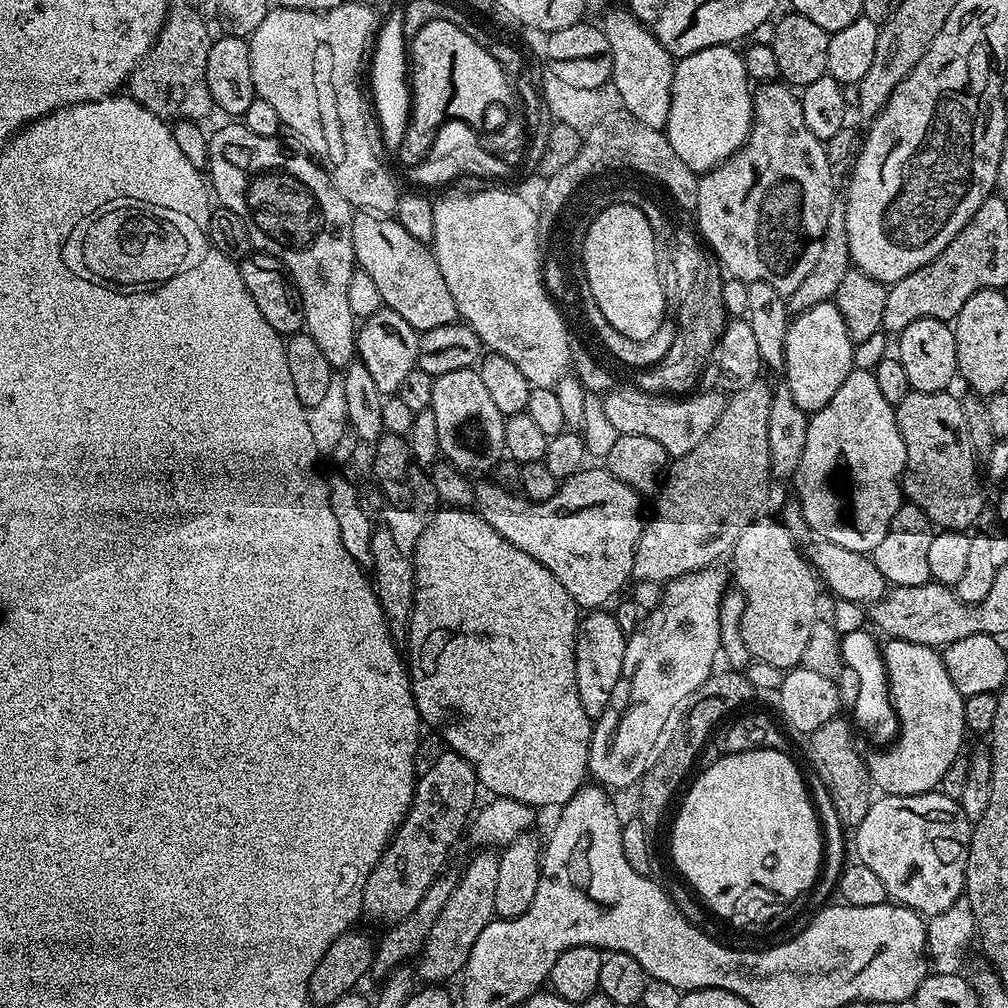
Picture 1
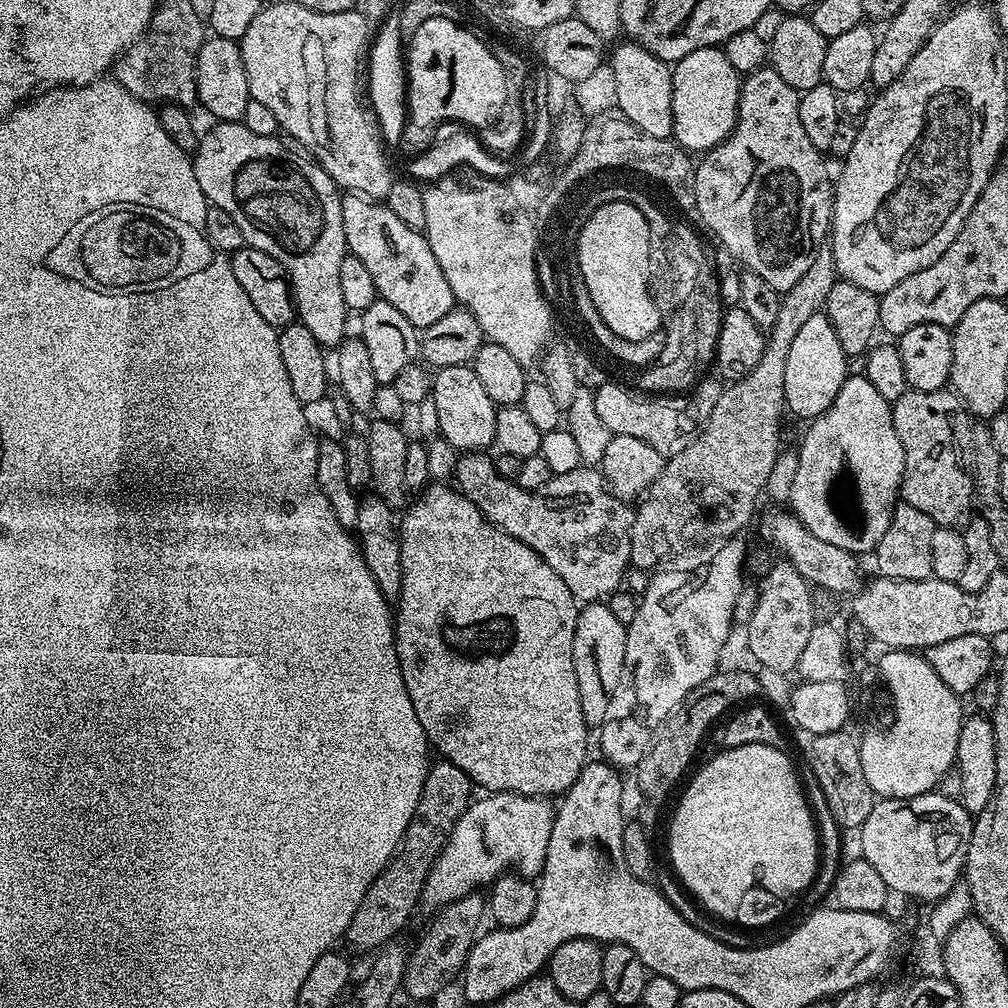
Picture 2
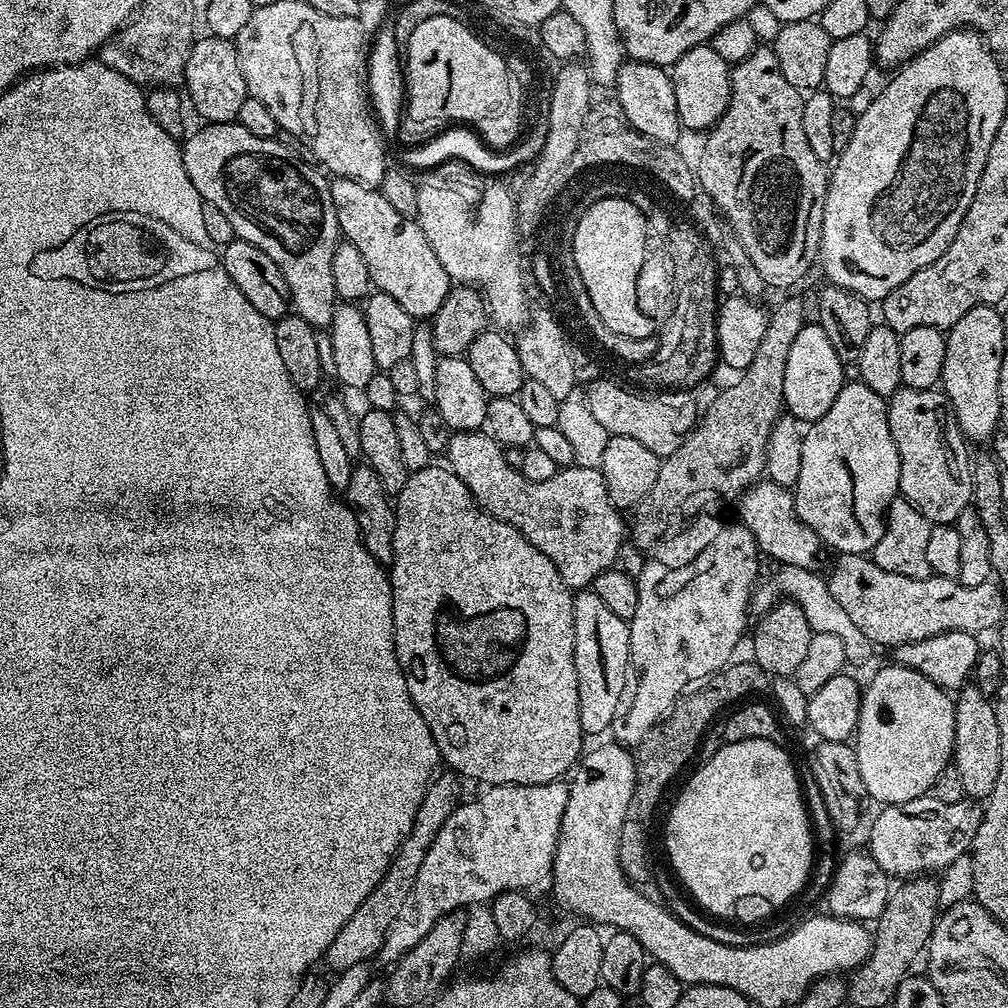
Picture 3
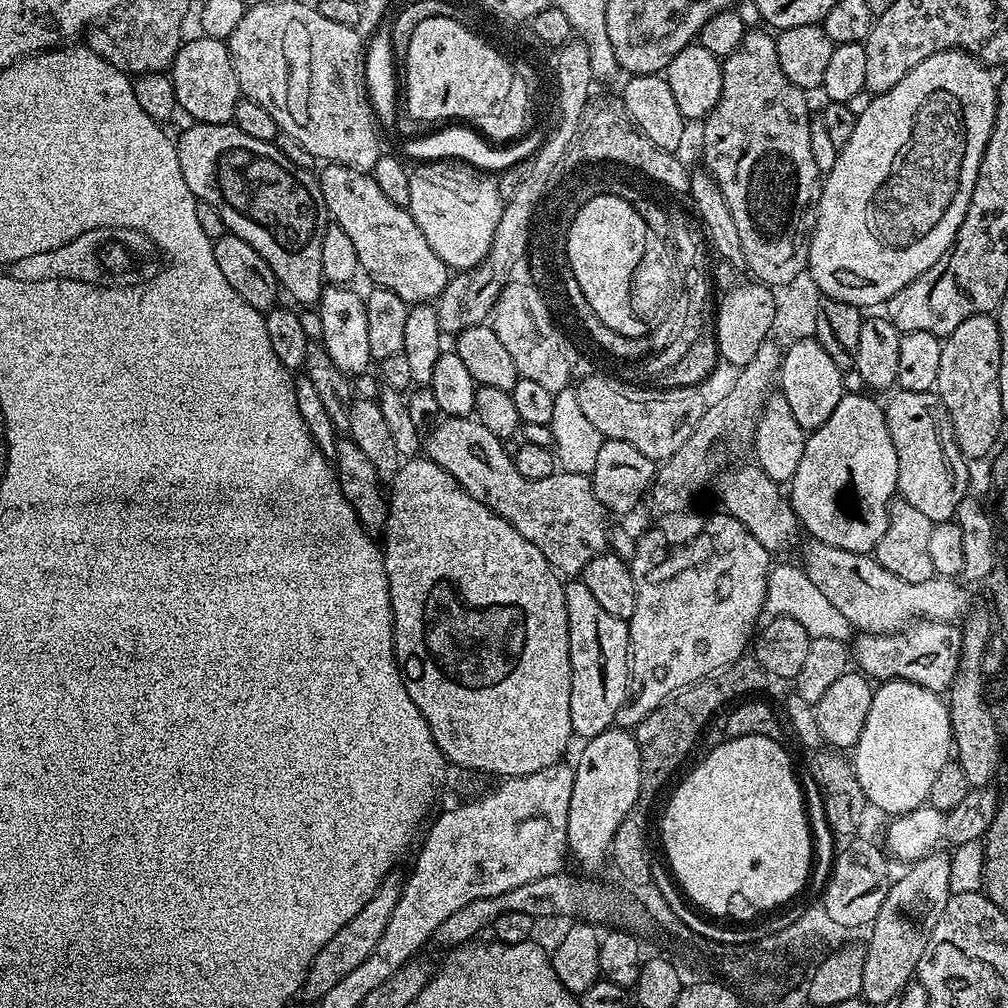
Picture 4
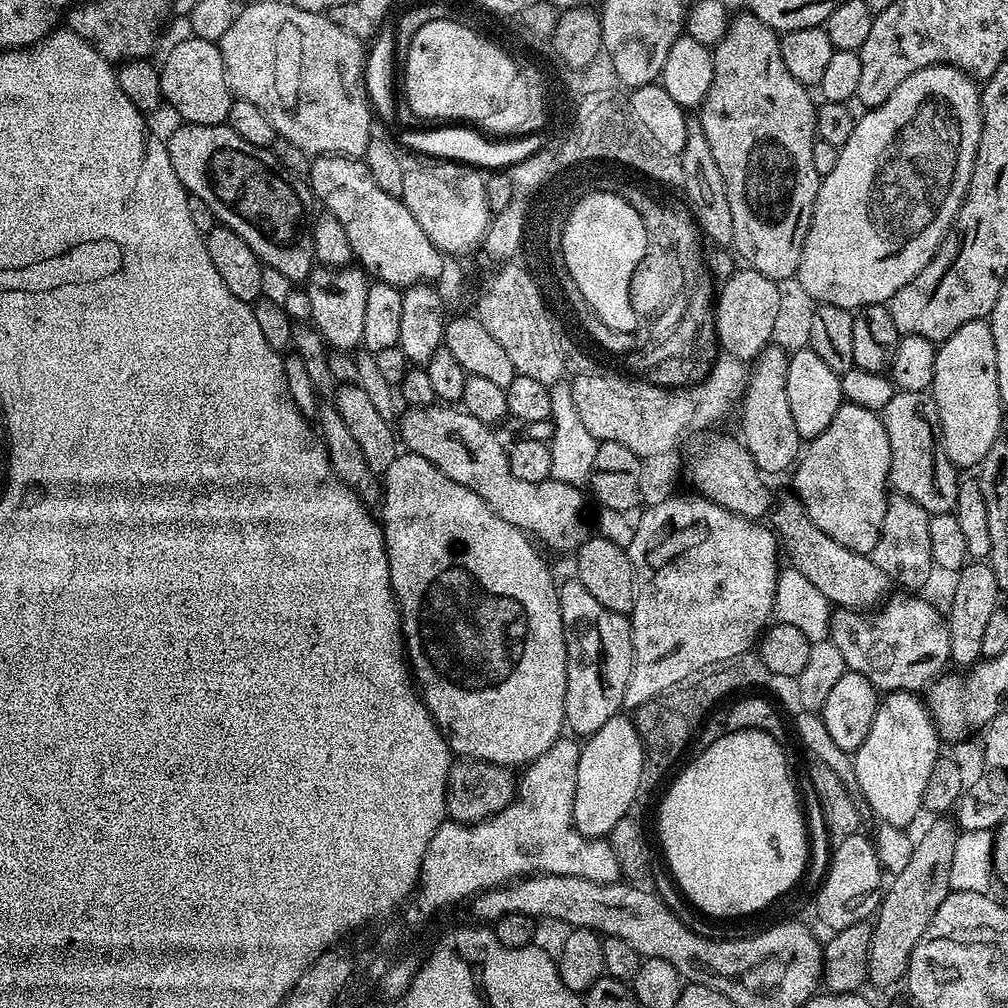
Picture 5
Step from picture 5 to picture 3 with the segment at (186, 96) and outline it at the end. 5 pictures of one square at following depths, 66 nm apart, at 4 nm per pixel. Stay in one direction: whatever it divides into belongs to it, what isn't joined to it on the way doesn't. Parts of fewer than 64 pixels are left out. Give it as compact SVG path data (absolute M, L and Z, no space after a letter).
M211 34L205 37L205 40L197 39L188 51L182 88L191 107L192 104L196 107L201 121L210 124L231 124L236 120L238 110L242 110L242 102L249 95L246 78L242 78L242 66L238 62L233 41Z

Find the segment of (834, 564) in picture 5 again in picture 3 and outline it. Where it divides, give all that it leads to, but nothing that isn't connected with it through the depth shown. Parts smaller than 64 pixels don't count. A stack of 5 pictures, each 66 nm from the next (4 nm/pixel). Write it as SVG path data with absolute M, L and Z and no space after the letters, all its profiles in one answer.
M840 554L835 558L832 576L827 577L830 594L876 646L917 644L943 632L981 634L987 628L995 629L1005 619L1006 597L996 582L967 588L951 576L930 575L924 581L902 578L902 574L882 570L864 554Z

